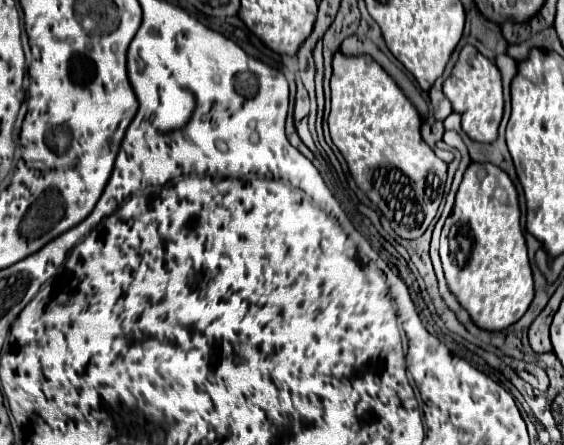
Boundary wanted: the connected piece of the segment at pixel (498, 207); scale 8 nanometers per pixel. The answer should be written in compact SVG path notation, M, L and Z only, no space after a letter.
M469 164L463 182L455 196L455 206L441 232L441 262L447 284L461 306L471 314L471 320L485 330L503 330L515 324L533 300L533 272L527 256L527 244L521 230L519 196L511 178L493 164Z

